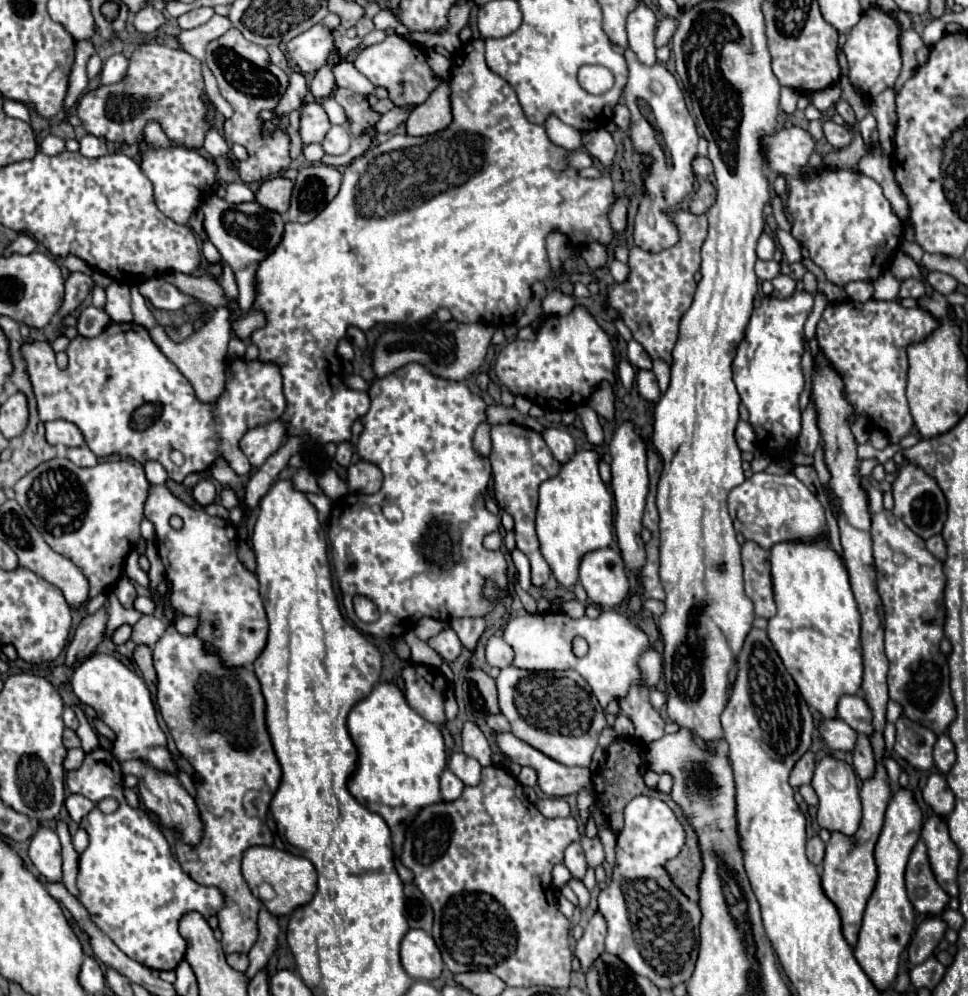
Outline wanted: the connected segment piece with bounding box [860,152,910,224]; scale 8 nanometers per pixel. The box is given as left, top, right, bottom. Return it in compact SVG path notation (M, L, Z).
M870 152L860 160L860 172L874 178L882 186L884 196L892 204L892 212L896 212L896 216L900 216L900 220L904 224L910 224L910 220L908 220L908 200L904 200L904 194L900 192L900 188L894 180L892 162L888 158L880 156L878 152Z

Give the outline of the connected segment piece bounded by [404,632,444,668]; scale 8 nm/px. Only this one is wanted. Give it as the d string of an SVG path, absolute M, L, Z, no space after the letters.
M406 632L404 640L406 640L406 644L408 644L410 650L412 650L412 660L414 660L414 662L426 664L426 666L434 666L434 668L442 666L444 660L440 658L440 654L438 654L434 648L430 648L426 642L418 640L418 638L414 636L414 632Z

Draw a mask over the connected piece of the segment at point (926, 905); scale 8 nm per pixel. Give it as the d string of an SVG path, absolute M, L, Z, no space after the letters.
M922 840L916 842L910 854L904 878L906 878L908 898L916 912L940 916L946 910L950 896L936 884L934 874L928 866L928 854Z

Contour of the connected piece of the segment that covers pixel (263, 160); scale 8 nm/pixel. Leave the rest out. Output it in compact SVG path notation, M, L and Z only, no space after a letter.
M230 28L224 36L212 40L206 46L206 64L212 70L220 94L230 102L234 108L232 118L224 120L224 136L232 144L242 144L248 150L248 158L242 162L236 162L238 176L242 182L262 182L272 176L278 176L280 172L288 170L290 166L290 136L282 126L276 126L270 132L264 132L264 120L258 116L262 110L274 110L276 104L282 100L286 88L288 88L288 74L272 64L266 48L248 42L240 30Z

